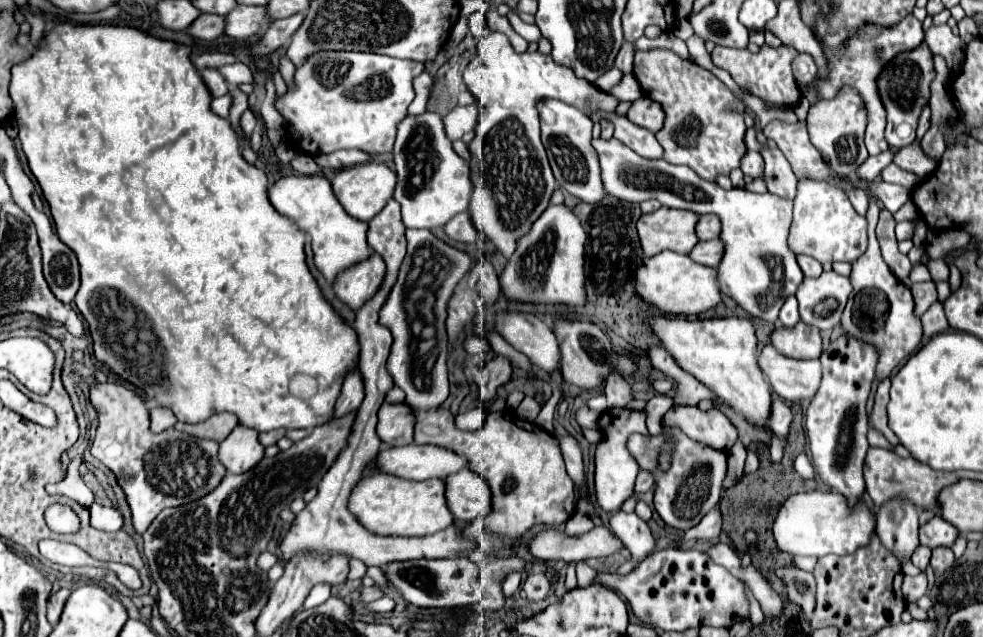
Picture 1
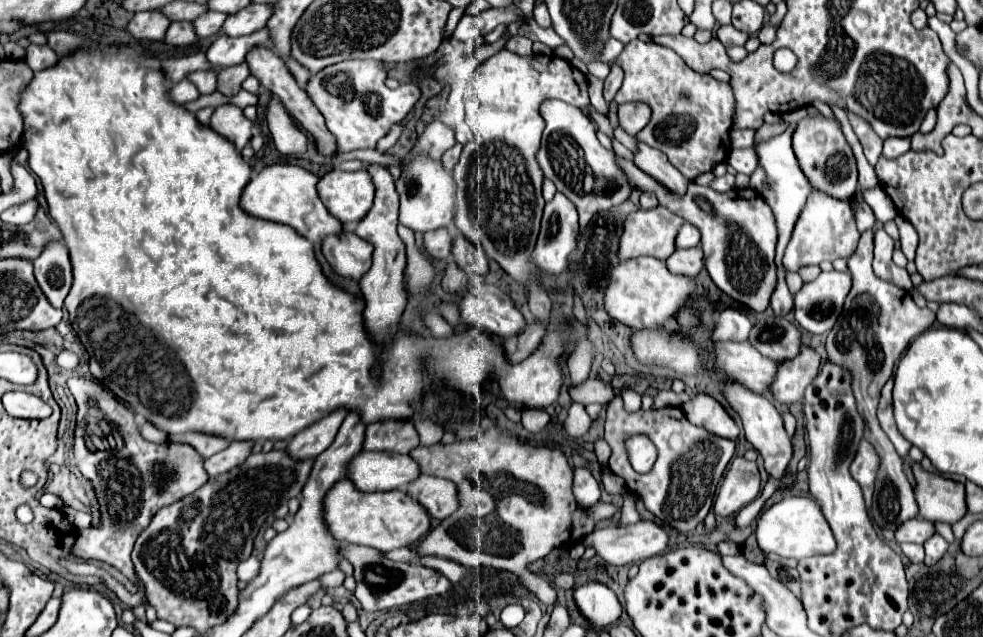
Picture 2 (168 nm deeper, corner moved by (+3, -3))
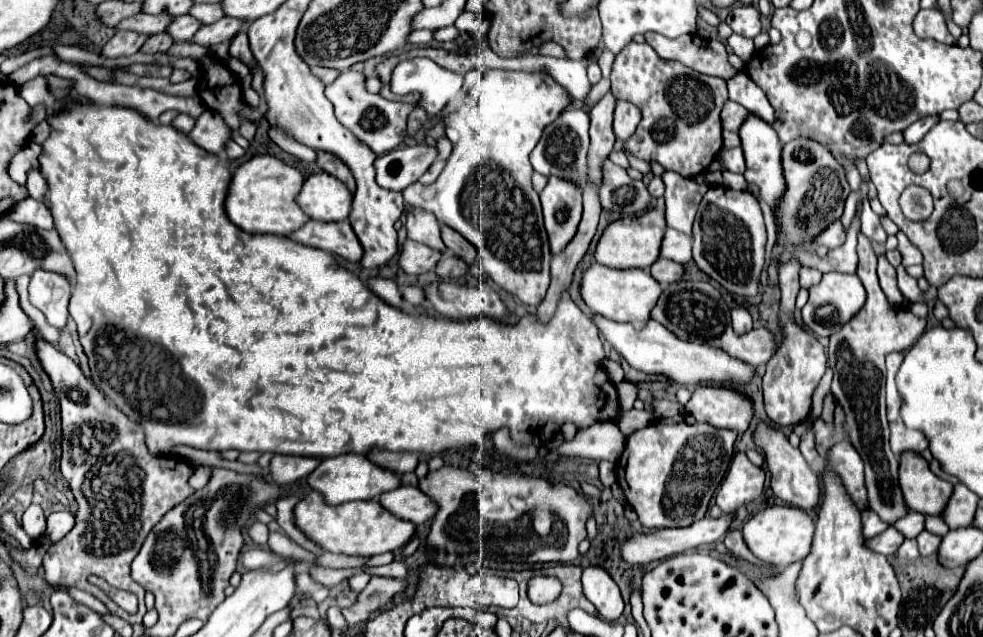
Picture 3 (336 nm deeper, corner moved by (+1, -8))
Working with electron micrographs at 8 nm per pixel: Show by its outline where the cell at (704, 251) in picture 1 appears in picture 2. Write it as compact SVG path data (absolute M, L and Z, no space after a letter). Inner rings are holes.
M690 248L690 250L676 250L668 260L666 266L672 274L682 274L688 278L694 278L702 268L702 250L700 248Z

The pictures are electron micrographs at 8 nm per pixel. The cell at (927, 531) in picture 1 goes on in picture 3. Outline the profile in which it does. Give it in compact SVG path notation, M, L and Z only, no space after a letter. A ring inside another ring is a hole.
M888 527L882 535L878 535L878 537L874 537L874 539L868 539L868 547L870 547L872 551L880 553L880 555L890 557L890 555L894 555L894 553L898 551L898 547L900 547L900 543L902 543L904 539L906 539L906 537L904 537L896 527Z

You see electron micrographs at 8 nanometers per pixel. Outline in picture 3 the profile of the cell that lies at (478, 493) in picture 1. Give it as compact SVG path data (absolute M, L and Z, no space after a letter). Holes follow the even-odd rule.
M402 485L394 491L382 493L380 503L390 513L416 525L426 523L432 519L432 515L436 515L436 503L432 503L432 499L428 499L428 495L424 495L418 487L410 485Z

